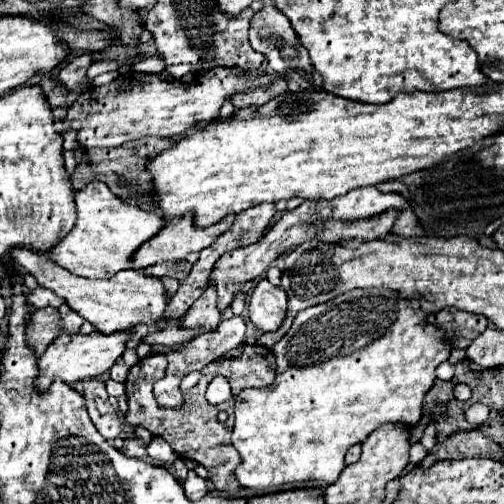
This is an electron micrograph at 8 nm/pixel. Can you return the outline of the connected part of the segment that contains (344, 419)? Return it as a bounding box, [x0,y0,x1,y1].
[233,288,451,490]

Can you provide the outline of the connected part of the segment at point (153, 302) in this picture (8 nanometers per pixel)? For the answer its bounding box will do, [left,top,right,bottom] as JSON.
[11,248,201,348]

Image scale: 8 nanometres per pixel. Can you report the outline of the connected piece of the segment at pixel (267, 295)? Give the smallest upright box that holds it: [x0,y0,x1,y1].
[249,278,287,332]

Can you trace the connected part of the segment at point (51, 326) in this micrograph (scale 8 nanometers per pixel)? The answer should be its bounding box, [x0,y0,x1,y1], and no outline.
[27,308,61,358]

